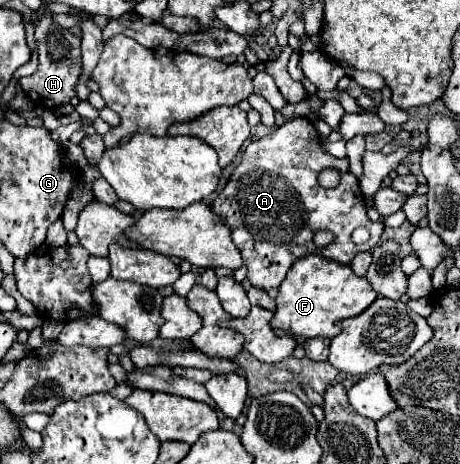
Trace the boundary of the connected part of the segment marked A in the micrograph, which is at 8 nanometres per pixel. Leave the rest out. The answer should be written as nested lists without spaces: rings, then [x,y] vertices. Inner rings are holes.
[[[292,118],[268,136],[250,142],[242,154],[242,162],[230,174],[224,190],[210,208],[230,226],[232,240],[248,268],[248,280],[252,286],[264,290],[278,288],[290,266],[310,254],[350,264],[358,252],[372,250],[384,230],[384,224],[372,224],[368,220],[358,180],[348,172],[348,160],[328,154],[318,130],[306,118]],[[326,168],[340,172],[340,184],[336,188],[320,186],[318,176]],[[360,226],[370,230],[366,244],[354,244],[350,238]],[[318,228],[334,234],[334,242],[328,248],[314,246],[312,234]]]

